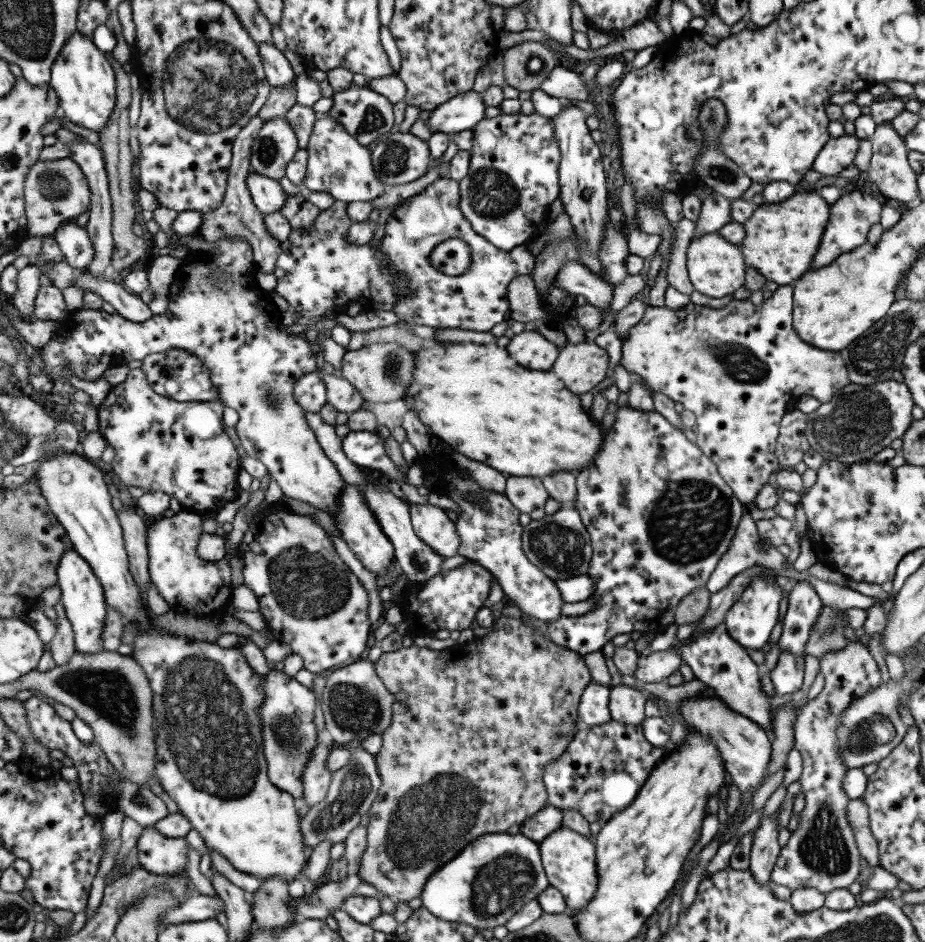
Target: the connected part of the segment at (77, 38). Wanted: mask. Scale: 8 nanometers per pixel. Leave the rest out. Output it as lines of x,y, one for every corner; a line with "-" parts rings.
77,31
67,41
52,70
52,86
58,92
62,115
73,124
102,133
114,116
118,102
118,75
106,52
101,52
91,36

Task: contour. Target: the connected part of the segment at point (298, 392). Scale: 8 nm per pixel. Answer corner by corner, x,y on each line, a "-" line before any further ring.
315,371
304,374
293,385
292,397
302,411
317,413
326,403
324,382

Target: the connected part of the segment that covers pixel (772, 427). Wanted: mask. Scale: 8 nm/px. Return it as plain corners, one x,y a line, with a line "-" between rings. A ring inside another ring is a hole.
777,285
776,289
771,293
771,296
763,299
759,306
753,305
748,299
733,299
727,306
719,310
696,305
691,302
680,309
669,309
665,307
665,305
648,305
645,307
645,312
643,312
641,320
628,330
626,337
621,343
620,365
625,370
632,372
636,378
640,378
650,390
660,392
674,402
679,402
679,404
682,404
684,410
688,410
695,415
695,425
697,428
695,432
697,436
695,445
706,458
709,458
709,460
715,464
719,477
729,486
735,499
743,505
755,499
759,490
768,484
769,476
781,468
779,462
777,462
774,451
776,448
780,419
786,413
785,406
787,406
791,400
797,401
801,395
813,396
813,398
816,398
820,403
827,402
837,390
842,389
850,383
840,351
821,350
814,346
812,347
810,344
803,342
803,339
800,339
793,330
791,292
791,286

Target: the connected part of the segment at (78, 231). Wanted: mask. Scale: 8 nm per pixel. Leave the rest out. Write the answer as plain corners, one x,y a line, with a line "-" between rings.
72,221
63,222
54,232
54,237
66,254
66,260
76,269
87,269
95,258
95,248
86,227

